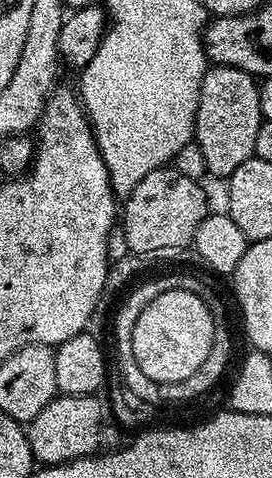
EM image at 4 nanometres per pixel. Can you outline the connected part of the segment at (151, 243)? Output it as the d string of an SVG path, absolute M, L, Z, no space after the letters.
M173 165L156 167L151 173L147 173L147 177L143 177L143 181L139 181L139 185L124 200L125 205L123 203L125 243L129 246L126 248L134 255L151 253L154 256L160 251L177 251L180 247L188 248L192 244L199 225L211 211L209 199L205 196L205 191L201 186L198 180L183 177L183 173L179 173Z

